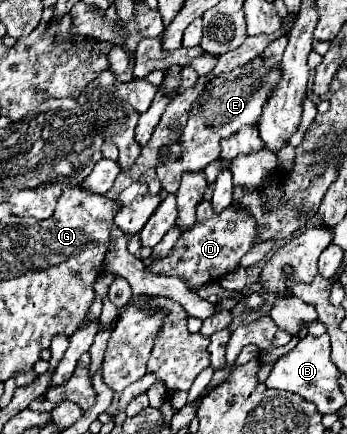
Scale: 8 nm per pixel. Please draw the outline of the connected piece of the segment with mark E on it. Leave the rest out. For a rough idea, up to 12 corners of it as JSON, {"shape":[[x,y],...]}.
{"shape":[[259,56],[213,78],[181,140],[159,158],[163,190],[219,159],[281,78]]}

